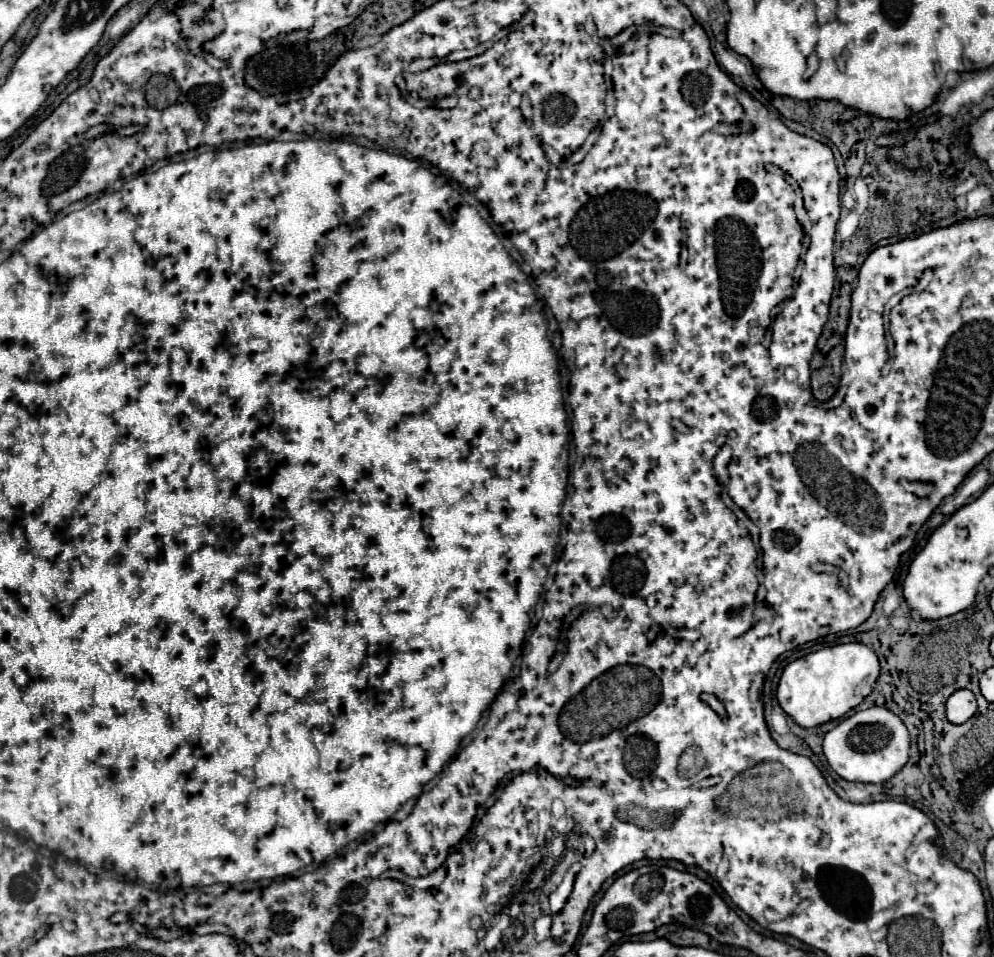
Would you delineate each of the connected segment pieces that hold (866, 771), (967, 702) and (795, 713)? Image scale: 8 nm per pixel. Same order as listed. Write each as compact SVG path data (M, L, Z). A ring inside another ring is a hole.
M870 707L856 711L840 721L824 737L824 755L830 767L846 781L884 783L908 763L910 735L906 725L886 707Z
M958 689L948 697L946 703L946 717L950 723L966 723L974 713L976 713L976 697L968 689Z
M846 643L820 649L808 657L796 659L786 665L778 683L776 699L780 707L800 725L816 727L844 717L850 709L858 707L870 695L880 675L876 653L864 643Z

